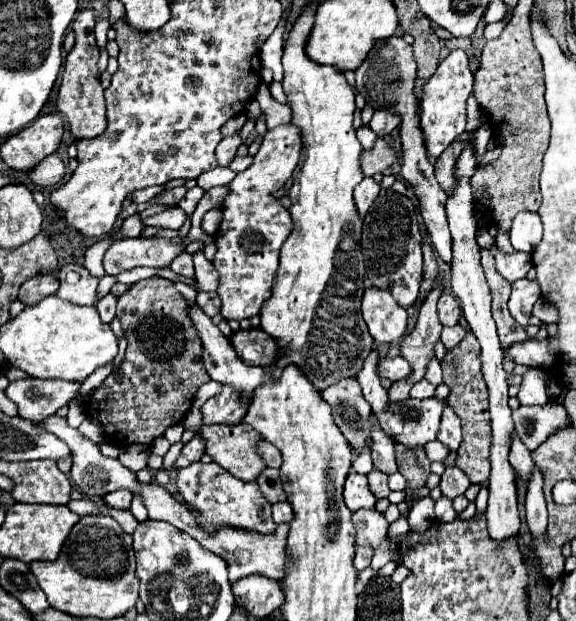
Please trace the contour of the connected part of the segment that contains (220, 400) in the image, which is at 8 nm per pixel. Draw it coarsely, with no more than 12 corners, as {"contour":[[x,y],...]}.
{"contour":[[232,386],[202,406],[204,424],[236,424],[250,400]]}

